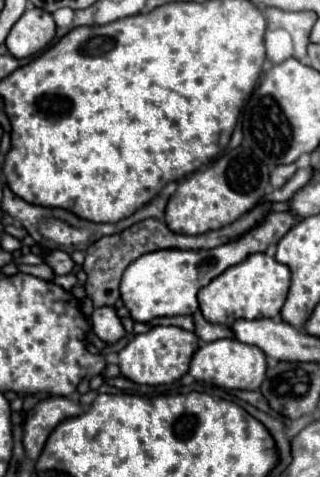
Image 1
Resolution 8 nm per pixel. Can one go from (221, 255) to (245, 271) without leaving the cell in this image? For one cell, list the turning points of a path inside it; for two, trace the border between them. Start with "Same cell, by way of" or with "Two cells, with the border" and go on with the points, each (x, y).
Two cells, with the border (199, 311), (197, 295), (204, 286), (207, 286), (214, 278), (220, 276), (222, 272), (228, 270), (230, 266), (243, 262), (248, 256), (269, 252)

